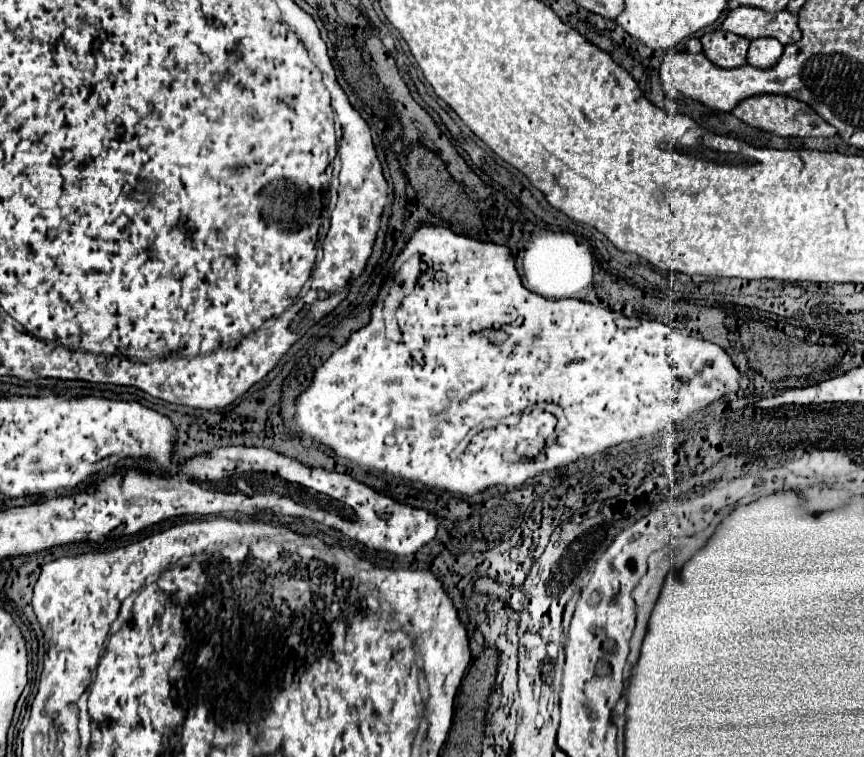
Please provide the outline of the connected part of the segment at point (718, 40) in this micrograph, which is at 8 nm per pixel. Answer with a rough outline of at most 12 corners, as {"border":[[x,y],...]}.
{"border":[[731,32],[701,36],[705,56],[721,68],[745,64],[749,40]]}

